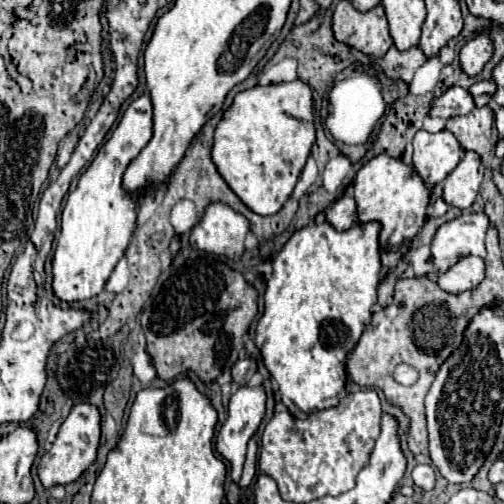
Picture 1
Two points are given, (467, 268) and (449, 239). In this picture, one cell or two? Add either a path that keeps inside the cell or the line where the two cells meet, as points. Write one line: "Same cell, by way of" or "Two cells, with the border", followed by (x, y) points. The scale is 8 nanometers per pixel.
Two cells, with the border (437, 283), (439, 276), (447, 272), (459, 260), (470, 255), (480, 256), (484, 259)

